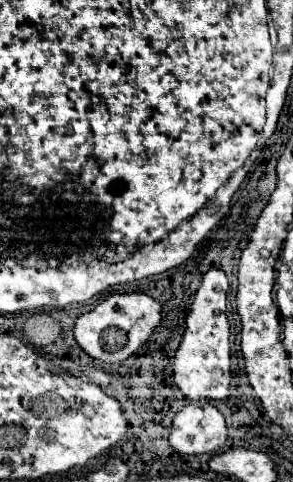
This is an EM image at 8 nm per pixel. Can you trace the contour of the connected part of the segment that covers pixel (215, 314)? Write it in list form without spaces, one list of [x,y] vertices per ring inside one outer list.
[[[209,269],[203,277],[201,287],[195,293],[195,301],[191,305],[191,311],[187,315],[187,331],[181,339],[181,345],[175,353],[175,363],[173,363],[173,377],[175,385],[183,391],[183,395],[193,401],[193,403],[203,403],[203,401],[221,401],[229,397],[229,383],[231,383],[231,351],[229,351],[229,321],[225,315],[227,309],[227,289],[229,281],[223,269]]]

